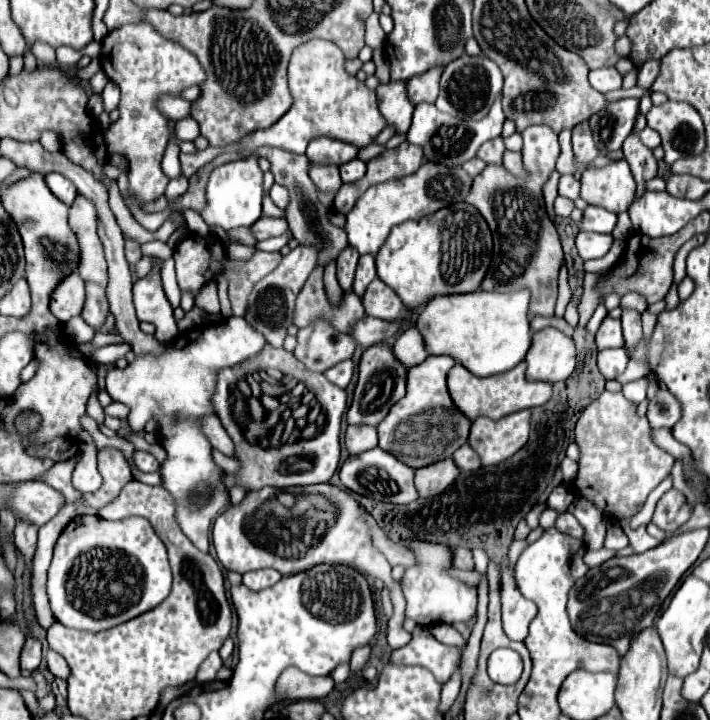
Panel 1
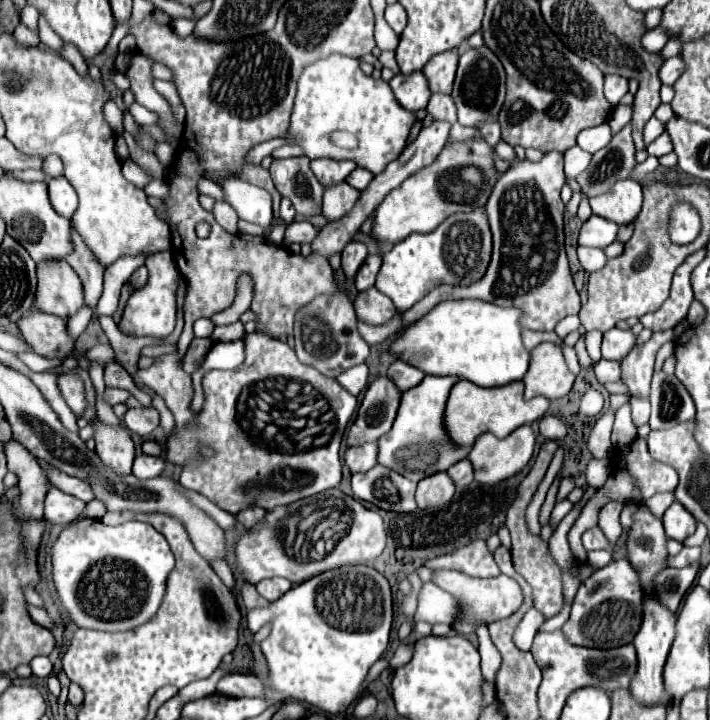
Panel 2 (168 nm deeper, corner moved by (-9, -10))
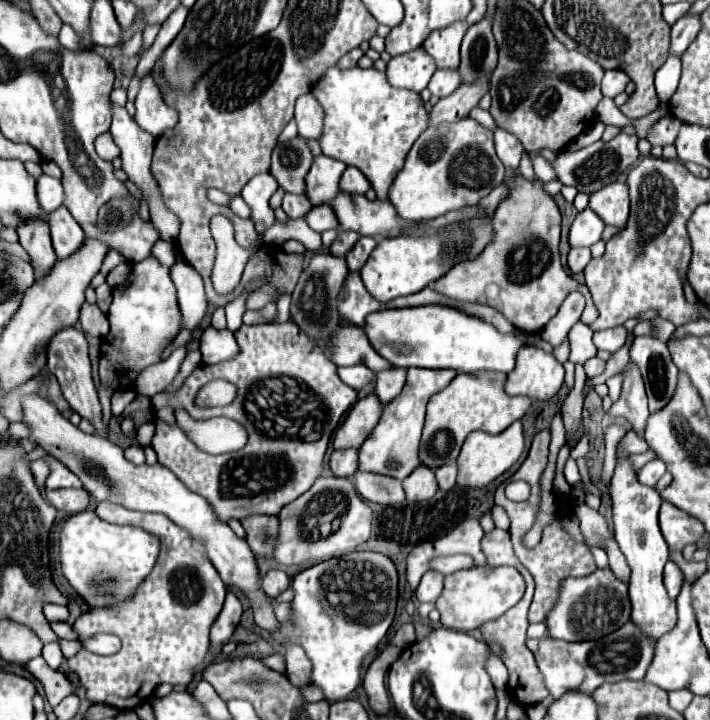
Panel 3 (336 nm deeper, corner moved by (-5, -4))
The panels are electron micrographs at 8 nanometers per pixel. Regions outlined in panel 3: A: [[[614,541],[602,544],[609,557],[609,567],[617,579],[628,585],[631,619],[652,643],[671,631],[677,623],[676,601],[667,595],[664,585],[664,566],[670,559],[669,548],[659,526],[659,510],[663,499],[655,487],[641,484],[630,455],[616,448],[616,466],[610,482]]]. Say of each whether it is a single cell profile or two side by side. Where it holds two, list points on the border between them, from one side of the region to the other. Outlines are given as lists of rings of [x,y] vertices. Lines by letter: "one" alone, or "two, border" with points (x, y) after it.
A: two, border (614, 541), (630, 569), (628, 584)

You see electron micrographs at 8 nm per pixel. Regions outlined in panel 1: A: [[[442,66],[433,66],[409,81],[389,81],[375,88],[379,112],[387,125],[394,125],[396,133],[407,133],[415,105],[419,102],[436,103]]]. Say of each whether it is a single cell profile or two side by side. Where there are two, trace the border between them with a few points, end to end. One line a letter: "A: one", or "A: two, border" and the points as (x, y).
A: two, border (407, 81), (407, 96), (414, 105)

